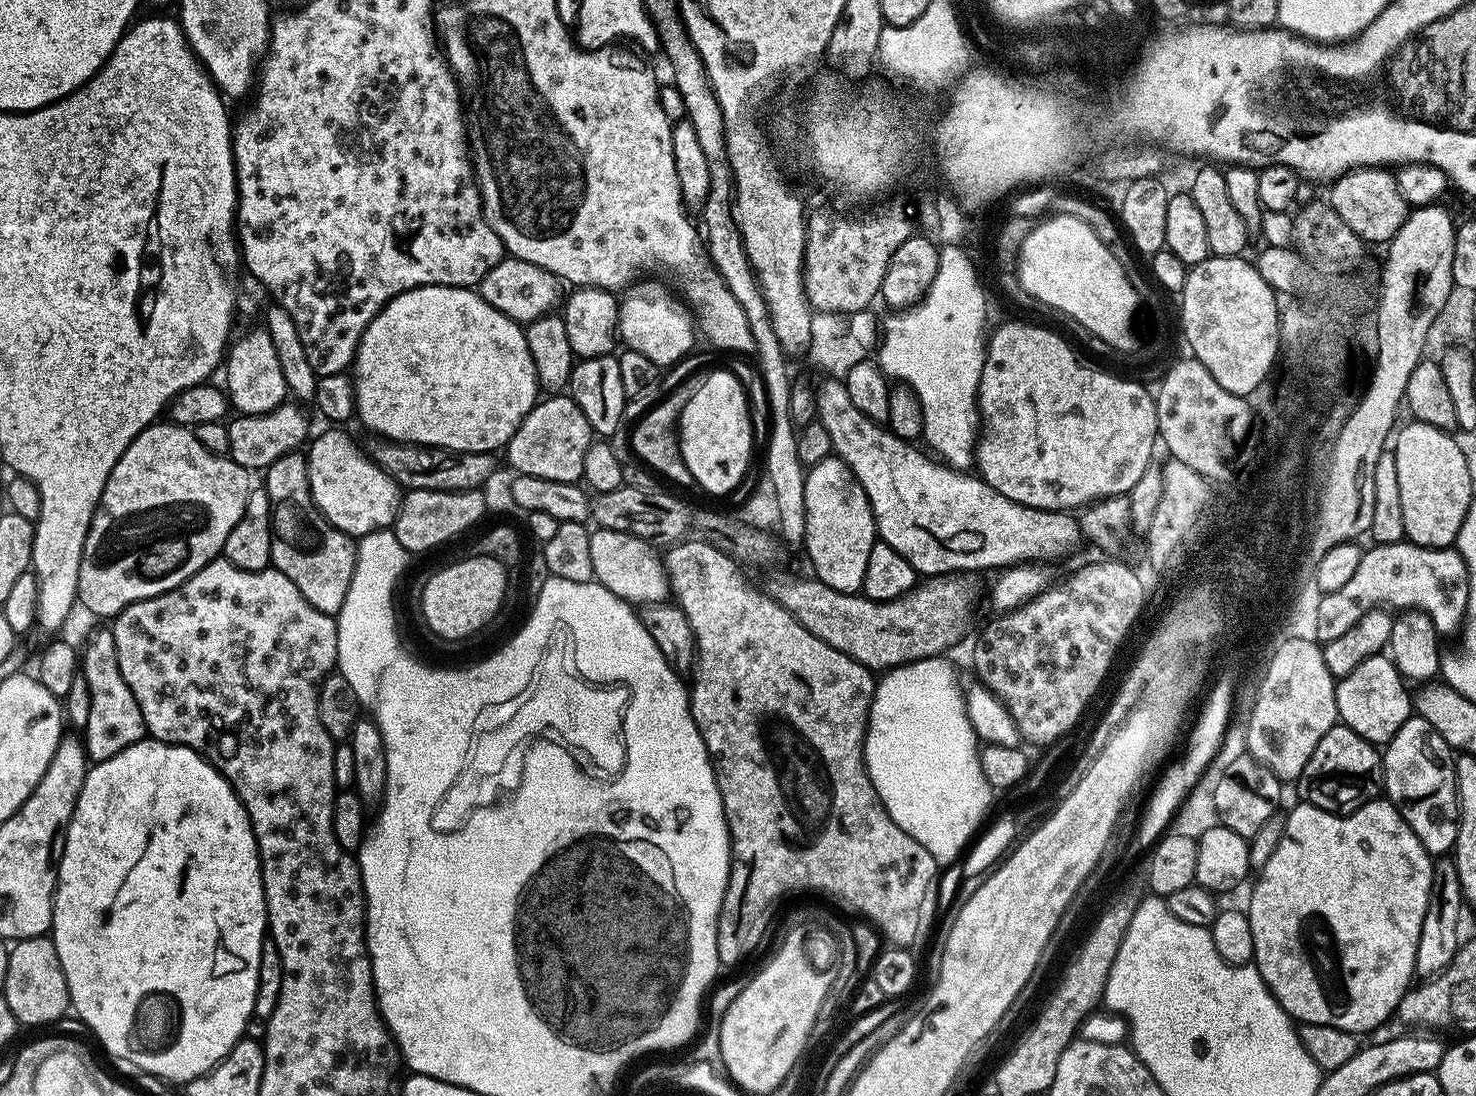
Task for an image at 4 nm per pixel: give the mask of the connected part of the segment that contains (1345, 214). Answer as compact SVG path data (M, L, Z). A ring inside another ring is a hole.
M1375 166L1352 168L1331 181L1326 200L1367 244L1387 245L1398 234L1402 222L1406 222L1410 205L1398 190L1395 175L1387 167Z

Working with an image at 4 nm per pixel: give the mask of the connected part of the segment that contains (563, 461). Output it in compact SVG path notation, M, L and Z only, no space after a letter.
M552 394L549 400L541 399L532 407L530 414L518 426L506 445L508 464L513 473L534 478L550 478L550 482L577 483L582 477L582 461L586 458L586 450L594 443L594 433L590 422L586 422L586 414L572 401L571 395Z

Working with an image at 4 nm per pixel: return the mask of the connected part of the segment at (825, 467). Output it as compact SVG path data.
M833 454L822 462L811 465L804 477L806 494L806 534L803 551L808 551L808 560L812 563L815 579L825 583L838 592L859 593L864 587L866 562L870 559L870 550L878 543L876 519L872 516L872 507L866 498L866 490L854 478L850 466Z

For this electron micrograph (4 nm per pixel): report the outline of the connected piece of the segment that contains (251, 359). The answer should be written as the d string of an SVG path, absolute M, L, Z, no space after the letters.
M264 326L248 332L240 341L233 343L226 352L228 384L226 391L231 407L239 415L266 414L289 399L290 391L279 366L277 351Z

